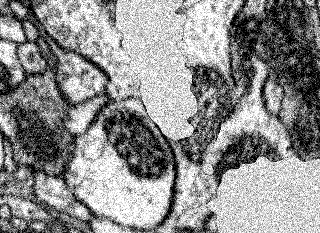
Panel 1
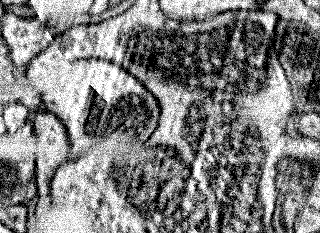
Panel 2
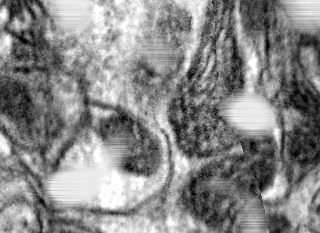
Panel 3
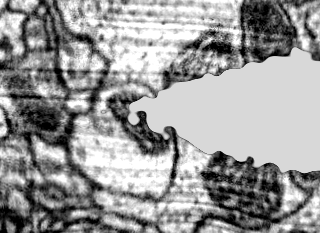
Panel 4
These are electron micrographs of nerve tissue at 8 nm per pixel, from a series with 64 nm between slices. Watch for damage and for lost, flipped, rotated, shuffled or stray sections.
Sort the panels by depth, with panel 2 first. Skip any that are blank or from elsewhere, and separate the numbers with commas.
2, 3, 4, 1

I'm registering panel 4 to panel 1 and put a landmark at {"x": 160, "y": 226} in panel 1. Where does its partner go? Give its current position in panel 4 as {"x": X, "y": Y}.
{"x": 169, "y": 194}

